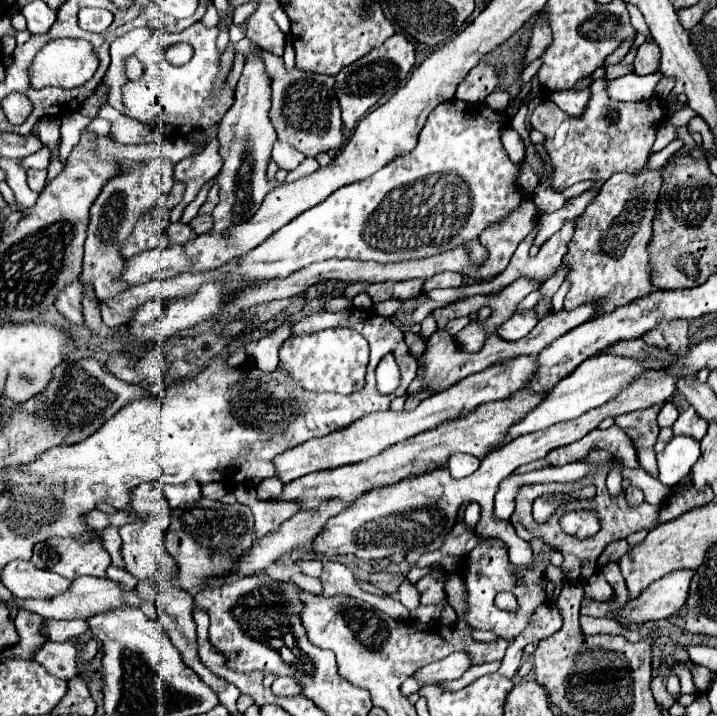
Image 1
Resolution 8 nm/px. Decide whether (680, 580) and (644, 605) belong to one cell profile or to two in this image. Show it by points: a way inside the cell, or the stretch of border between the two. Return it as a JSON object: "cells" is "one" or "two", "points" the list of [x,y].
{"cells":"one","points":[[663,596]]}

